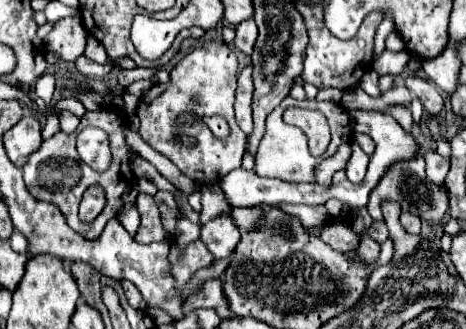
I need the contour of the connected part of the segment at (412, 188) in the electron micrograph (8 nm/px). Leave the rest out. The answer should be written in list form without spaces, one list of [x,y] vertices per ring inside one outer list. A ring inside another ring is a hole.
[[[417,156],[417,160],[405,160],[405,164],[393,164],[393,168],[389,168],[385,176],[381,176],[377,188],[373,188],[373,192],[369,194],[369,202],[367,202],[367,212],[373,220],[381,220],[381,204],[385,200],[399,202],[405,212],[413,212],[419,218],[429,220],[431,224],[439,224],[449,206],[447,194],[441,192],[437,184],[425,178],[425,158],[423,156]]]

